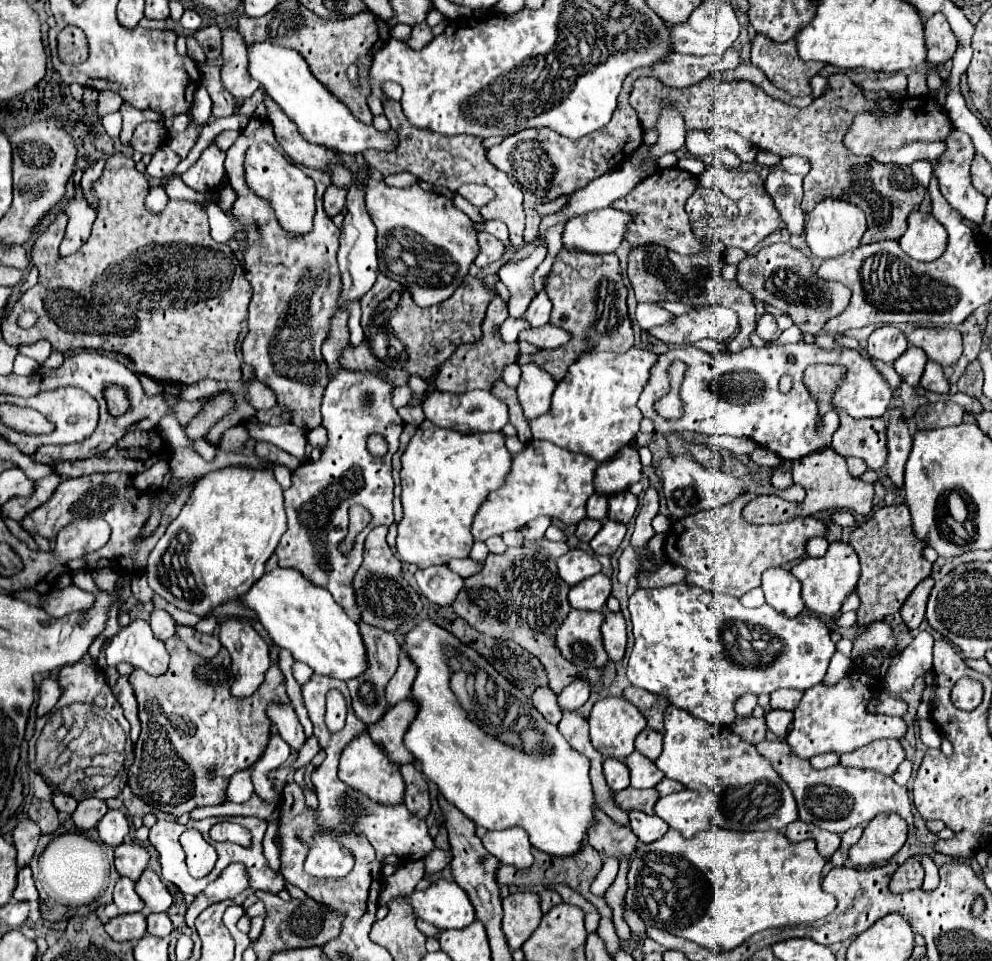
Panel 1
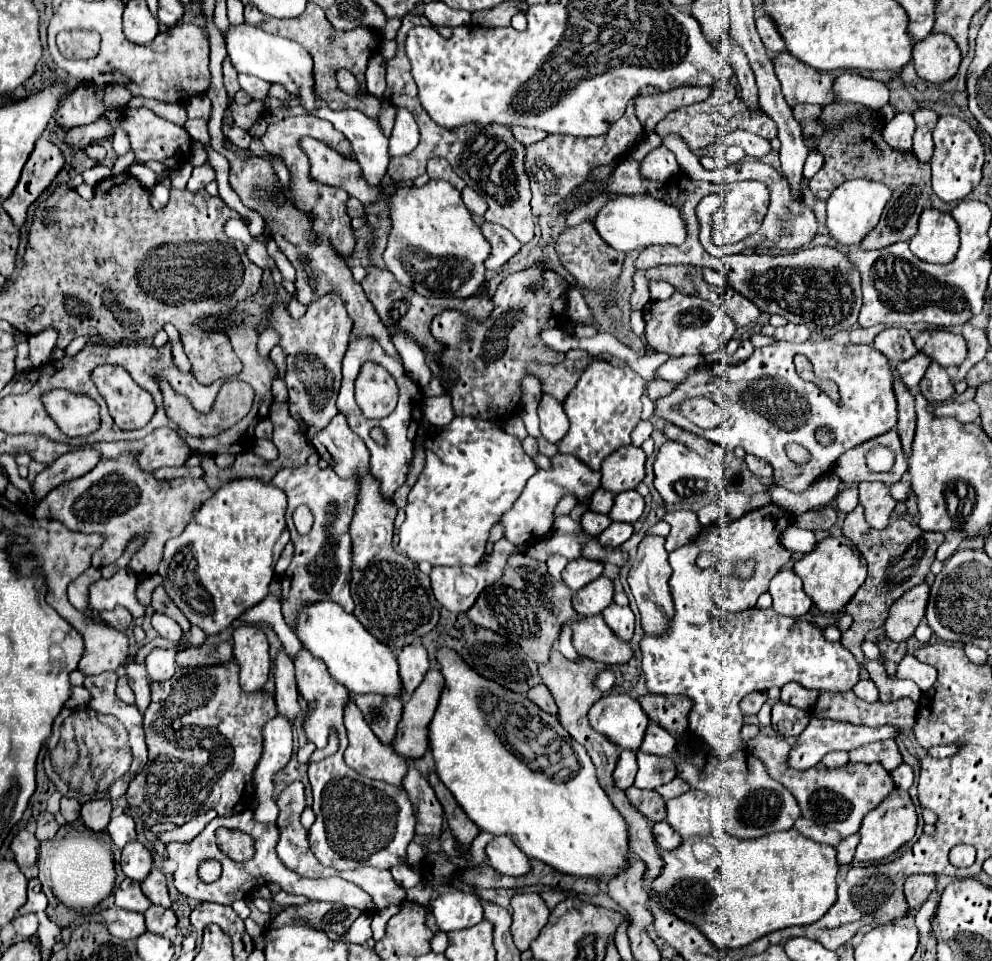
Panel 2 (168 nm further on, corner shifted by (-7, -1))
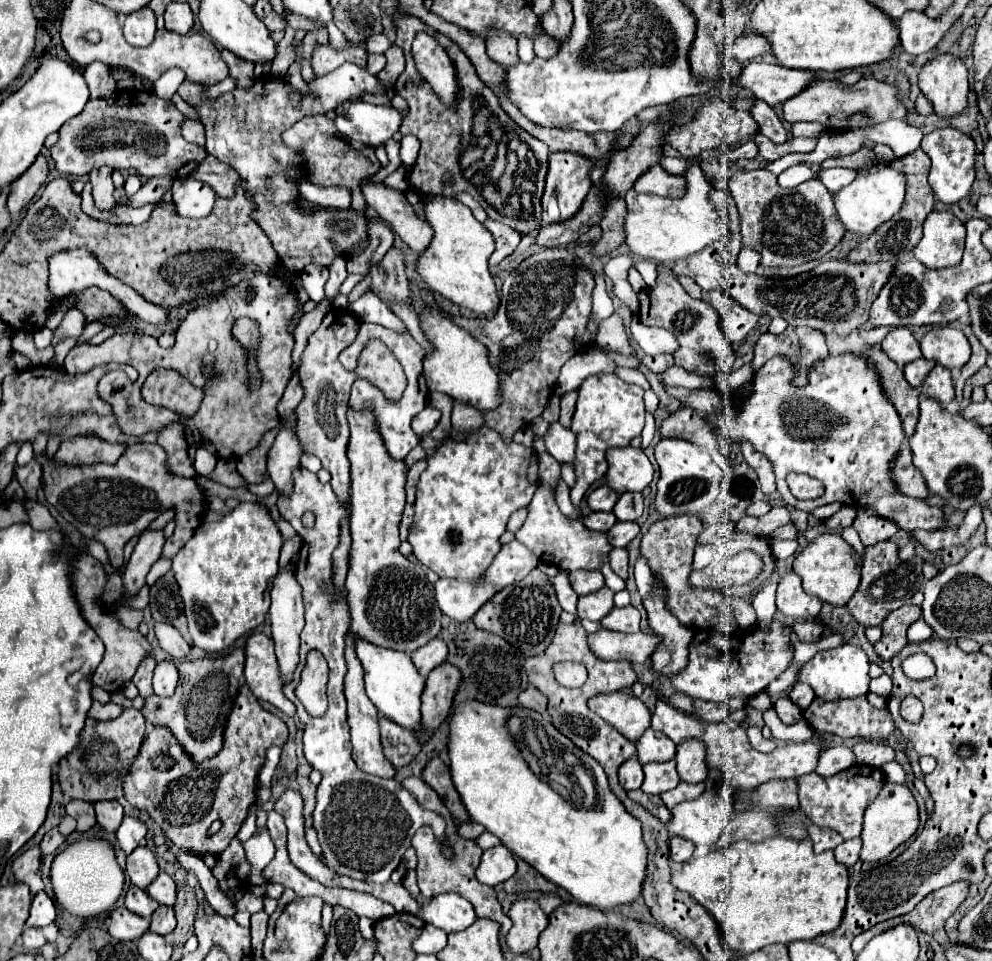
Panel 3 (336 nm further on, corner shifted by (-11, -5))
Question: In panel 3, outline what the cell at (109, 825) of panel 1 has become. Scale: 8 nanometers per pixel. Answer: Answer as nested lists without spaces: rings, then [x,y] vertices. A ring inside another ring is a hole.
[[[124,816],[124,820],[122,820],[122,824],[120,824],[116,836],[118,836],[118,840],[120,840],[122,850],[124,850],[126,854],[132,854],[132,850],[134,850],[136,846],[144,844],[146,832],[148,832],[148,828],[146,828],[146,824],[144,824],[142,820],[138,820],[138,818],[134,818],[134,816]]]

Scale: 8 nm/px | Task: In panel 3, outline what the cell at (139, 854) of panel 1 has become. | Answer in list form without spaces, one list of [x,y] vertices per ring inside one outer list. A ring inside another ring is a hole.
[[[138,846],[126,860],[126,874],[134,886],[146,890],[148,884],[158,876],[158,862],[154,852],[146,846]]]

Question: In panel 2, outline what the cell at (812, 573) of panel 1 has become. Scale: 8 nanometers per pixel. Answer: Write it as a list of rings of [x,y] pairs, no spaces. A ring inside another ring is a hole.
[[[828,536],[820,540],[812,552],[804,554],[796,564],[794,572],[804,582],[804,592],[814,600],[820,612],[842,612],[844,606],[852,600],[852,594],[864,584],[866,578],[866,562],[860,550],[848,542],[848,538]]]

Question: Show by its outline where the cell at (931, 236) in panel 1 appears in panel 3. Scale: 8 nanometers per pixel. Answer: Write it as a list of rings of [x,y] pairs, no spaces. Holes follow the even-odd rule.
[[[932,212],[924,222],[924,234],[914,248],[914,258],[926,268],[948,268],[962,260],[966,228],[952,212]]]

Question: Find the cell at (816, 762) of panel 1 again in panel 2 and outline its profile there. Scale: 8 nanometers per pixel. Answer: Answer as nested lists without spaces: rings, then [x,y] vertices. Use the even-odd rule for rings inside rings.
[[[828,752],[828,754],[822,758],[822,764],[828,766],[828,768],[846,766],[846,764],[848,764],[848,754],[846,754],[846,752]]]

